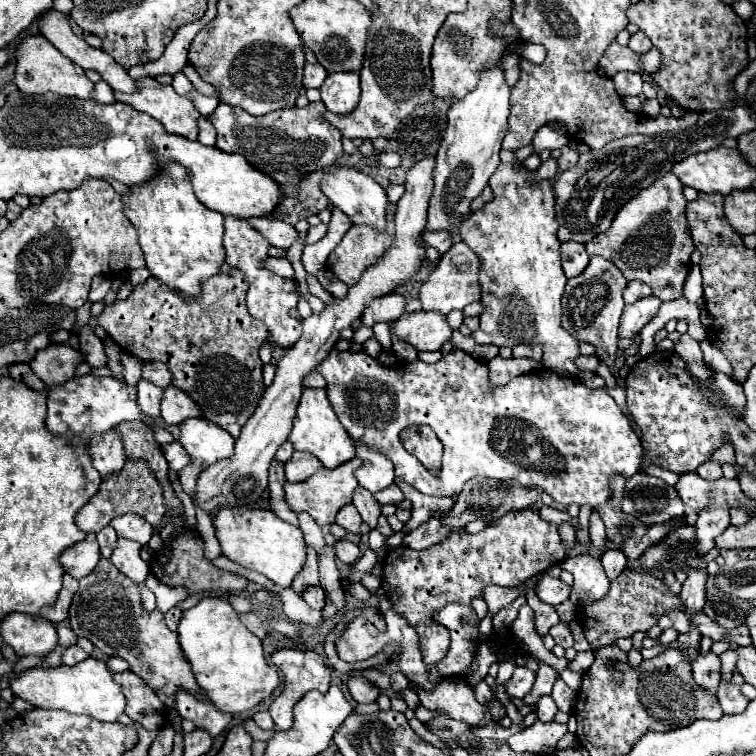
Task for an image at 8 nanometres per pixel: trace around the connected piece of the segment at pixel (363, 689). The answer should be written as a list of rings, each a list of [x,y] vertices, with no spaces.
[[[365,676],[349,678],[347,686],[349,686],[349,692],[351,692],[355,702],[375,702],[379,698],[379,694],[381,694],[379,688],[375,684],[371,684]]]

